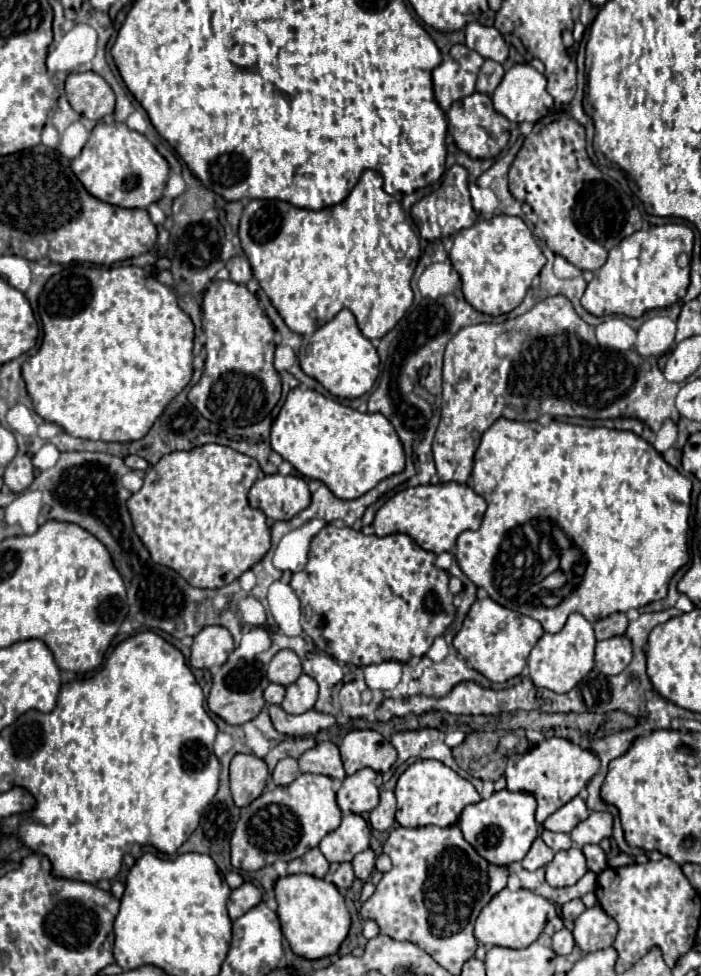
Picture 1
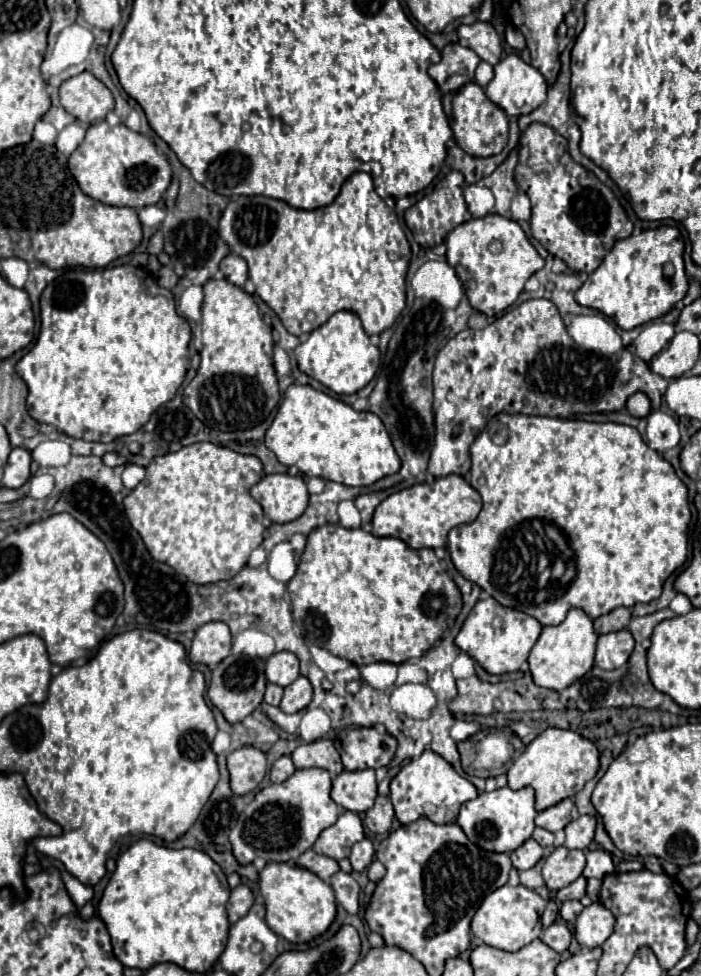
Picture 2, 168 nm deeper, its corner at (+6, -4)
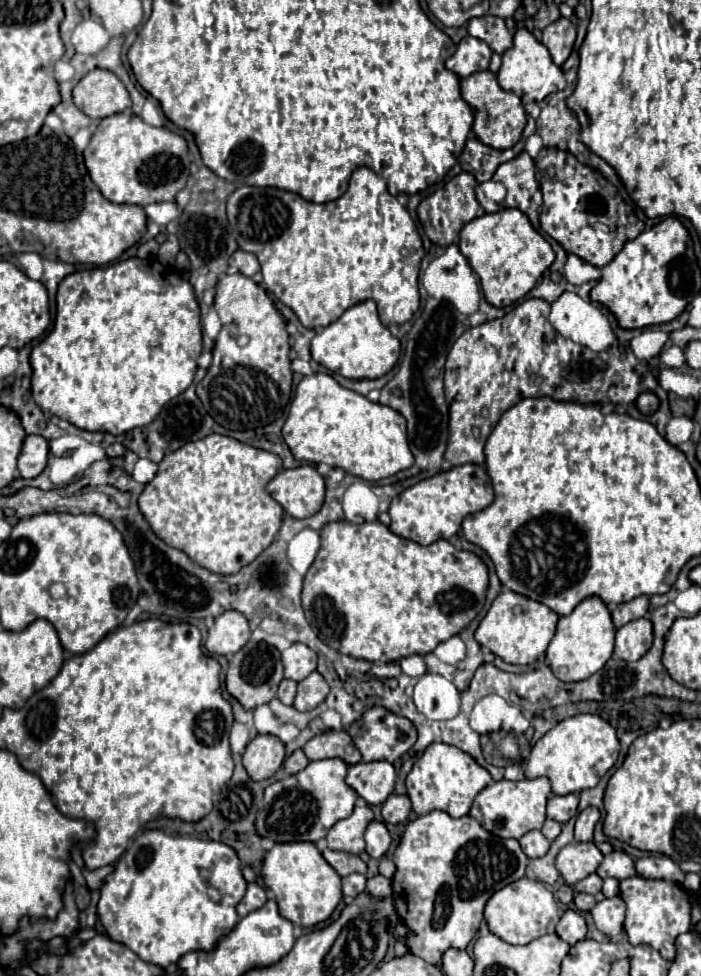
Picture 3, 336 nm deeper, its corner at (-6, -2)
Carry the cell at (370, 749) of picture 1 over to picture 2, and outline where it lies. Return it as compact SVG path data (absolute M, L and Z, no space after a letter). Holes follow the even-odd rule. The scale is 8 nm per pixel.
M344 728L336 738L342 764L346 770L364 770L388 766L394 758L398 742L388 732L370 728Z

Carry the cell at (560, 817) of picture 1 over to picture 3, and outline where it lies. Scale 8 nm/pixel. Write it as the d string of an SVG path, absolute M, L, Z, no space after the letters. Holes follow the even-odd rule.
M566 794L566 796L552 796L548 800L546 816L550 820L556 820L560 824L566 824L572 816L578 814L578 794Z

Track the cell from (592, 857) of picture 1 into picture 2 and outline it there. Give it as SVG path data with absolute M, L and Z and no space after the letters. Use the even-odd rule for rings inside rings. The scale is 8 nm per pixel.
M586 850L588 864L584 868L584 878L604 878L614 872L612 856L606 850Z

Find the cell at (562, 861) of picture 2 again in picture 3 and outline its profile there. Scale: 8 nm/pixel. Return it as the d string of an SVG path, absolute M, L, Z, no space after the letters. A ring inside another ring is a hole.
M572 842L564 846L556 858L556 868L568 886L596 872L602 862L602 852L594 842Z

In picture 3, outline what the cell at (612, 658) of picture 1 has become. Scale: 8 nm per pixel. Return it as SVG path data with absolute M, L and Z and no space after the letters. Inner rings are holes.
M640 618L638 622L628 622L620 630L616 630L616 646L614 656L626 662L640 660L652 646L652 624L648 618Z

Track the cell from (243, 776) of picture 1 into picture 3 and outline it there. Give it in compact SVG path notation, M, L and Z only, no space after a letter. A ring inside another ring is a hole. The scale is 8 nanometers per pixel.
M256 736L242 756L244 768L252 780L266 780L284 762L284 744L274 736Z

